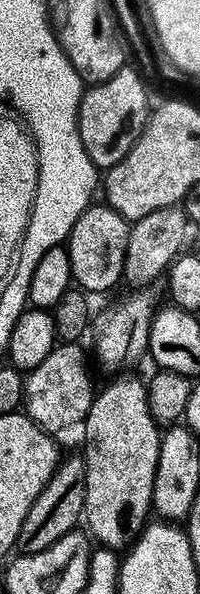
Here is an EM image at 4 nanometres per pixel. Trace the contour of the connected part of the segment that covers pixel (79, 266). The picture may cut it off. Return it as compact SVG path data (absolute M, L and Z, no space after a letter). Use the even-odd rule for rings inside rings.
M91 204L76 220L70 229L70 236L64 243L64 249L70 257L70 273L73 281L82 290L91 295L102 294L110 290L123 279L122 265L126 259L128 236L131 223L117 214L108 204ZM94 293L94 294L93 294Z

